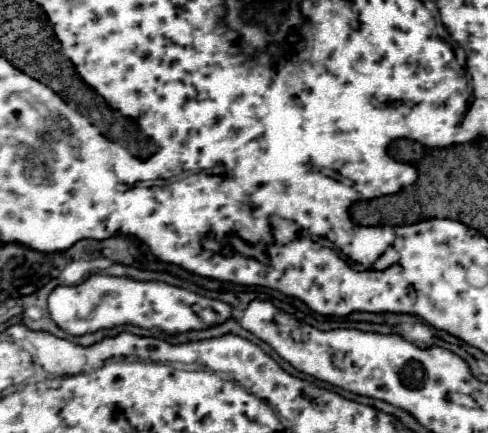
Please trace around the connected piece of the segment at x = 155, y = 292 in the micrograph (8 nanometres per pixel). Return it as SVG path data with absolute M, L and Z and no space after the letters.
M90 275L80 285L58 285L48 297L48 311L54 323L70 335L94 333L124 323L162 329L166 333L182 333L190 329L206 329L230 317L230 305L218 299L196 297L196 293L162 281L138 281L132 277Z

